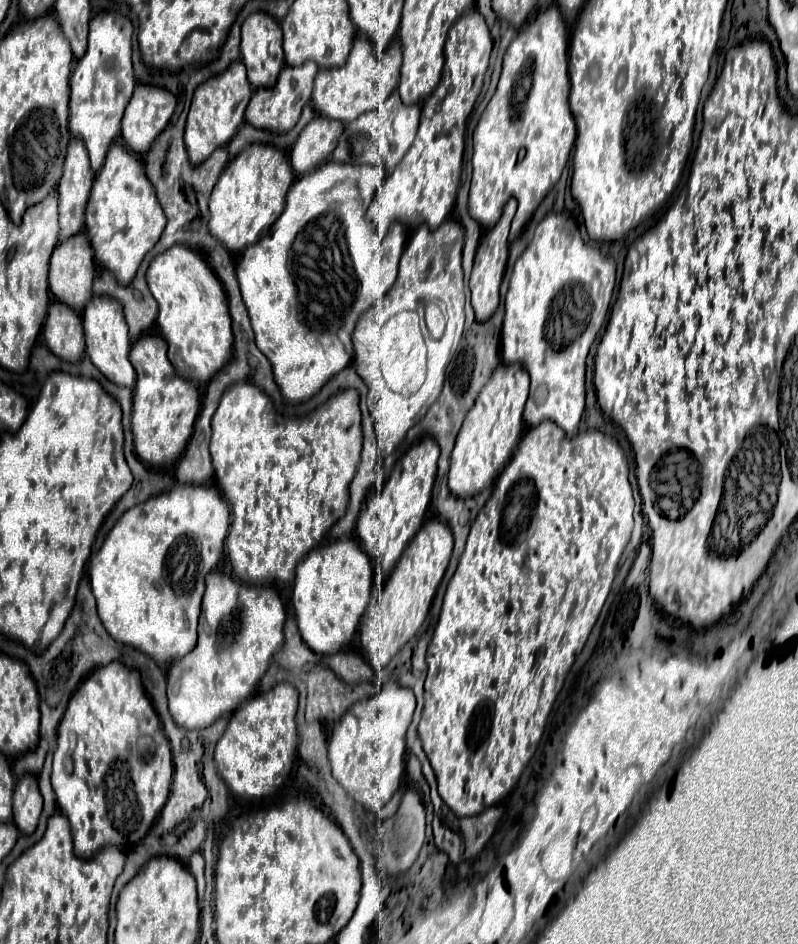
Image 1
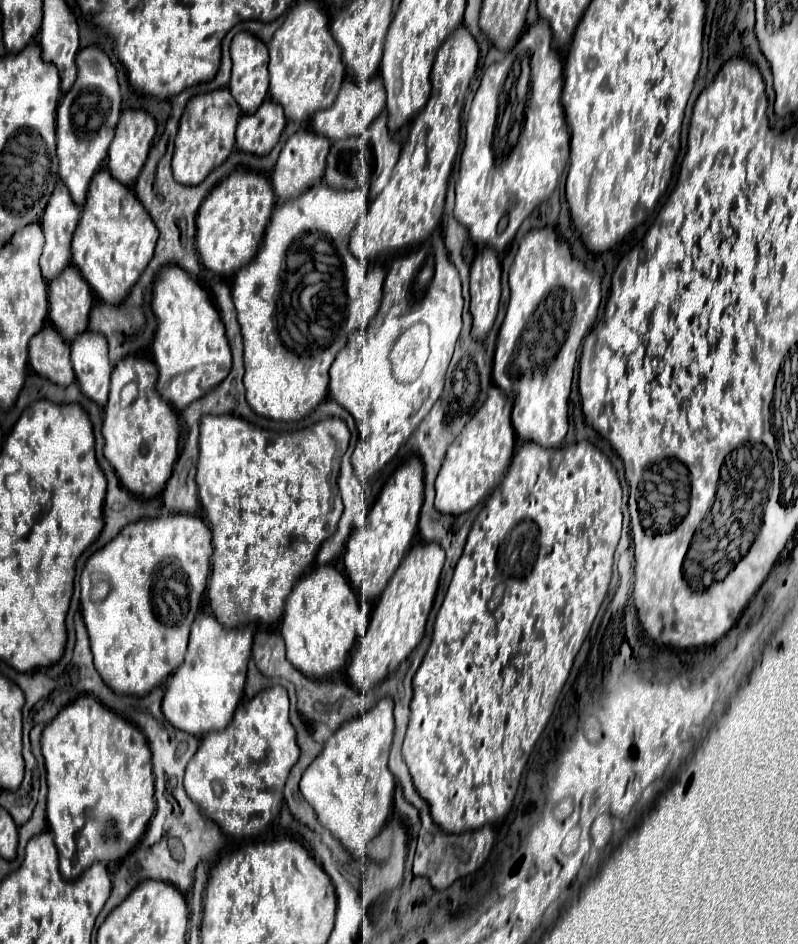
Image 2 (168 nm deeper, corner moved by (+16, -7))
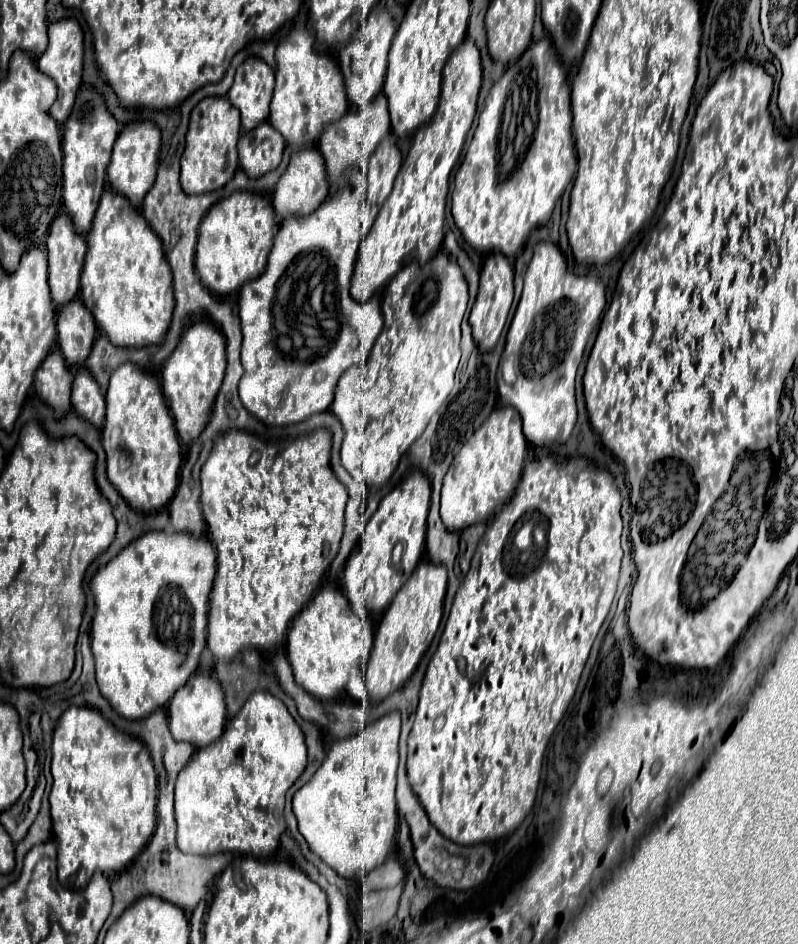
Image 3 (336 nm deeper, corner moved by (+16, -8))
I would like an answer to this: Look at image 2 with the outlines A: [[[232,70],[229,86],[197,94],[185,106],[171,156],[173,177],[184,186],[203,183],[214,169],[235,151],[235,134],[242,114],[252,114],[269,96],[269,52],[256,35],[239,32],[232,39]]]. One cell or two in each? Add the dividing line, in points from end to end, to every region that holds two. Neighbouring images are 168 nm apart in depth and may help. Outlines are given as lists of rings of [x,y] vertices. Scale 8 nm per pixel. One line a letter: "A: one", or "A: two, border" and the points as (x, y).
A: two, border (229, 86), (231, 96), (243, 113)

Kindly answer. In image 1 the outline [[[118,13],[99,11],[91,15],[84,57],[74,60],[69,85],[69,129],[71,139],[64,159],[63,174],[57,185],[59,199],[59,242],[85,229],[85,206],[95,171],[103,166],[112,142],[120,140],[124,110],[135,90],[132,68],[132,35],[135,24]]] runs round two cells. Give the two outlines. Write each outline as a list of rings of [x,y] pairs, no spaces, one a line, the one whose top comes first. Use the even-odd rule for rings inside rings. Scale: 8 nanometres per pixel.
[[[99,11],[91,15],[86,53],[84,53],[84,57],[74,60],[73,72],[69,80],[69,129],[73,137],[84,141],[91,168],[94,171],[98,171],[103,166],[105,154],[112,142],[120,140],[124,110],[127,109],[128,102],[131,101],[135,83],[137,83],[131,59],[133,53],[132,35],[135,24],[133,20],[130,24],[128,18],[114,16],[117,14],[111,11]]]
[[[71,137],[64,159],[63,174],[57,185],[59,199],[59,242],[85,229],[85,206],[91,192],[95,171],[92,170],[84,141]]]

